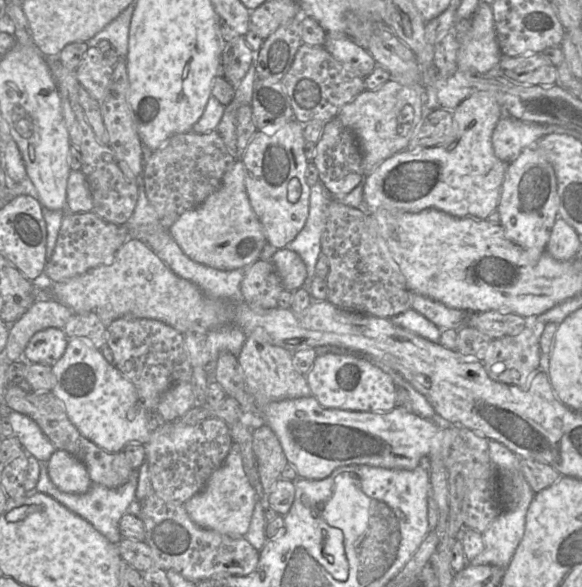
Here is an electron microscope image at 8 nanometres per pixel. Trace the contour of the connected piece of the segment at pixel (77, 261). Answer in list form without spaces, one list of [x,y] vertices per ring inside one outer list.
[[[68,212],[61,223],[56,245],[43,274],[52,282],[68,281],[105,263],[110,263],[119,248],[129,239],[125,225],[108,222],[95,212]]]

